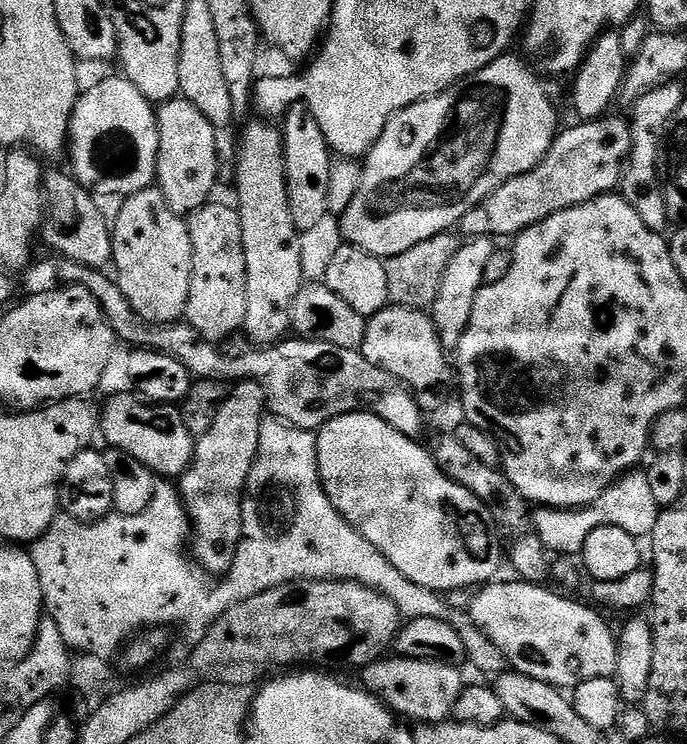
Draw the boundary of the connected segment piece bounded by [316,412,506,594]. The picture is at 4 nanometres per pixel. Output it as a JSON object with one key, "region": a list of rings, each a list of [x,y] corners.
{"region":[[[369,412],[342,414],[316,432],[320,481],[346,523],[358,530],[370,546],[378,546],[410,582],[441,594],[483,586],[506,560],[505,545],[500,545],[499,538],[488,529],[493,523],[491,511],[473,492],[442,474],[431,451],[422,445],[406,434],[398,434],[390,422],[382,422]]]}

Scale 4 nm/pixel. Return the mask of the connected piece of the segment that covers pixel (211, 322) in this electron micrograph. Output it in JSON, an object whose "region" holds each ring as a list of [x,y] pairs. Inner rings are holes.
{"region":[[[214,200],[189,215],[188,229],[191,234],[192,274],[190,294],[184,318],[196,329],[199,337],[212,343],[223,343],[244,325],[246,316],[246,258],[242,245],[242,228],[239,211],[233,206],[218,204]]]}

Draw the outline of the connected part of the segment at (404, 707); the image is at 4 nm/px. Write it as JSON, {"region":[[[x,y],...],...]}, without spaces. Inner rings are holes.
{"region":[[[393,655],[393,660],[381,658],[363,669],[363,687],[372,695],[380,697],[397,717],[409,716],[421,720],[424,726],[443,724],[456,711],[458,698],[466,687],[464,676],[459,667],[442,662],[415,660],[405,656]]]}

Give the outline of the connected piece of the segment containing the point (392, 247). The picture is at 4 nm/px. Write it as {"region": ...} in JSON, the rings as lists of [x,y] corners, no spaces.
{"region":[[[512,55],[500,56],[494,62],[490,62],[490,66],[478,70],[473,76],[469,76],[467,80],[455,84],[453,88],[447,88],[445,92],[439,92],[436,96],[414,102],[400,112],[394,113],[386,126],[386,130],[382,130],[378,142],[368,151],[368,155],[363,161],[362,186],[358,190],[354,202],[350,202],[350,206],[338,220],[341,230],[344,231],[345,238],[348,239],[345,241],[351,247],[361,248],[371,256],[381,258],[403,254],[405,250],[410,250],[410,246],[418,246],[418,242],[426,242],[426,238],[434,238],[439,232],[455,229],[459,225],[460,219],[471,208],[478,206],[478,202],[486,199],[491,192],[498,190],[498,186],[502,186],[510,178],[534,170],[534,166],[538,166],[538,162],[542,162],[542,158],[546,158],[550,146],[556,140],[556,133],[561,131],[560,116],[556,113],[556,104],[552,101],[552,92],[548,89],[547,82],[544,81],[547,79],[533,71],[527,59],[521,58],[519,55],[517,55],[518,57]]]}

